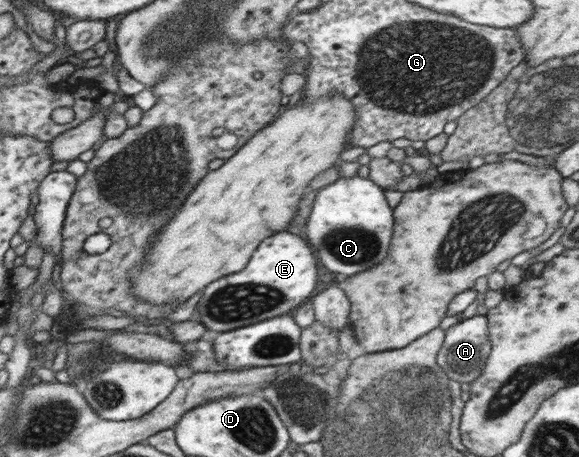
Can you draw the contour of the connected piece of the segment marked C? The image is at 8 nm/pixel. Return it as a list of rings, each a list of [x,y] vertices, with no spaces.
[[[355,175],[340,177],[319,190],[307,218],[309,222],[305,226],[305,234],[309,246],[317,250],[317,258],[329,272],[351,277],[377,267],[387,257],[389,240],[393,235],[393,218],[381,189],[372,179]]]

